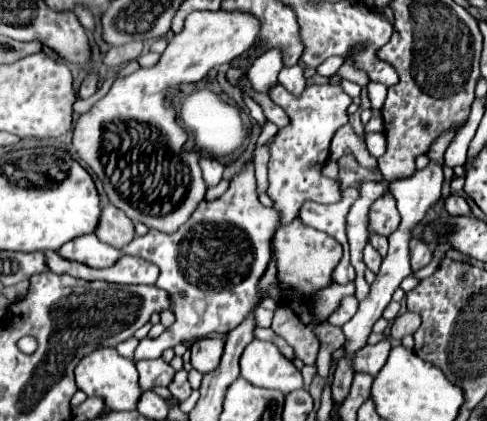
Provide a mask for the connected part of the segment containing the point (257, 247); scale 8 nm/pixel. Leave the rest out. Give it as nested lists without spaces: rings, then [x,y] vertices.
[[[254,161],[236,173],[226,193],[214,201],[202,201],[192,217],[176,231],[162,233],[150,229],[148,235],[136,237],[124,247],[128,255],[140,255],[160,269],[156,287],[164,289],[172,301],[176,321],[156,339],[142,339],[134,361],[158,359],[164,349],[178,343],[194,343],[206,333],[226,335],[248,317],[248,311],[260,299],[258,283],[270,263],[270,241],[280,225],[274,207],[264,207],[256,195]]]

